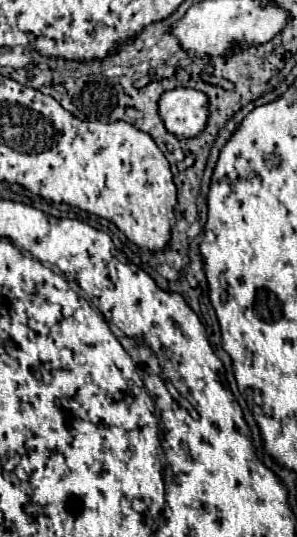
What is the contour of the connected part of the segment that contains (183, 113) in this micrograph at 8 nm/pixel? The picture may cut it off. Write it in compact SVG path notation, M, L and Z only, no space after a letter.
M176 88L160 96L158 114L166 130L176 138L194 138L206 126L208 98L192 88Z

